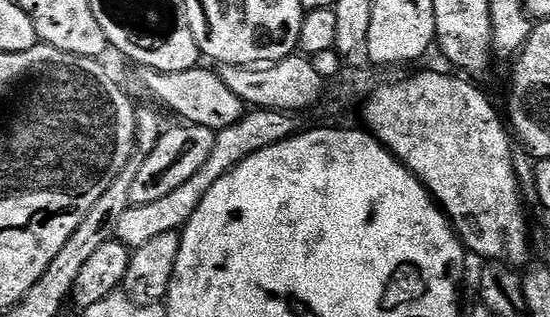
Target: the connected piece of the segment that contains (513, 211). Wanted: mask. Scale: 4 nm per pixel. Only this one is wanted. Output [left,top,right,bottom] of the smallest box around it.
[362,71,531,269]

